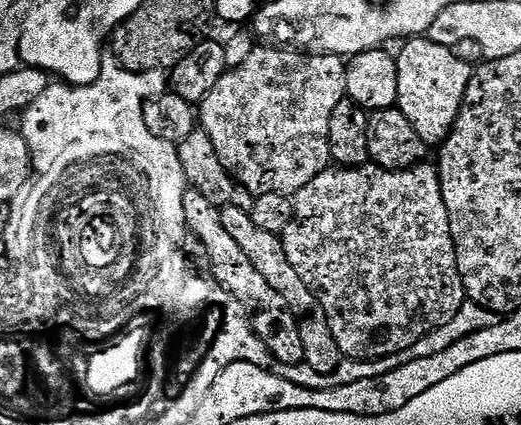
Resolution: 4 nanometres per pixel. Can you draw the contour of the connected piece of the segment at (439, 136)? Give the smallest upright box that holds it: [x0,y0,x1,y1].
[397,37,473,145]

